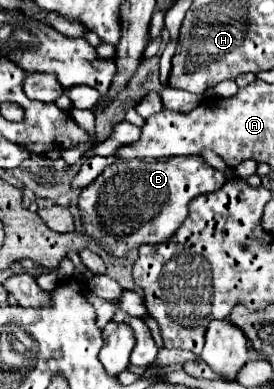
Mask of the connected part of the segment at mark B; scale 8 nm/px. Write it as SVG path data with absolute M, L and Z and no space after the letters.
M144 157L108 165L90 185L82 187L78 209L82 227L104 251L126 259L132 249L160 245L188 217L188 203L204 193L218 191L228 179L198 157Z

